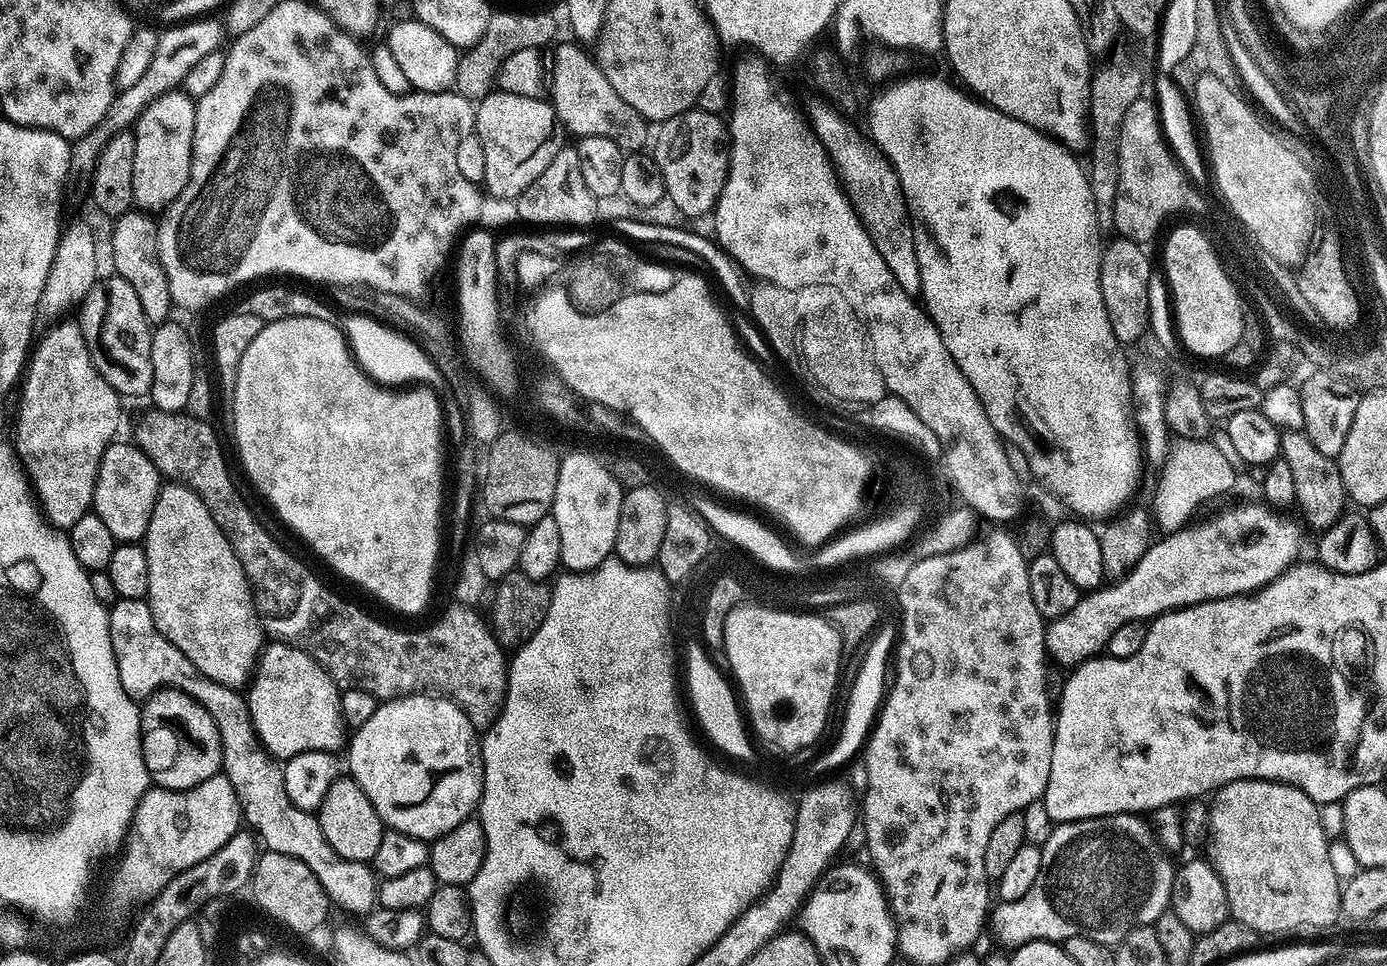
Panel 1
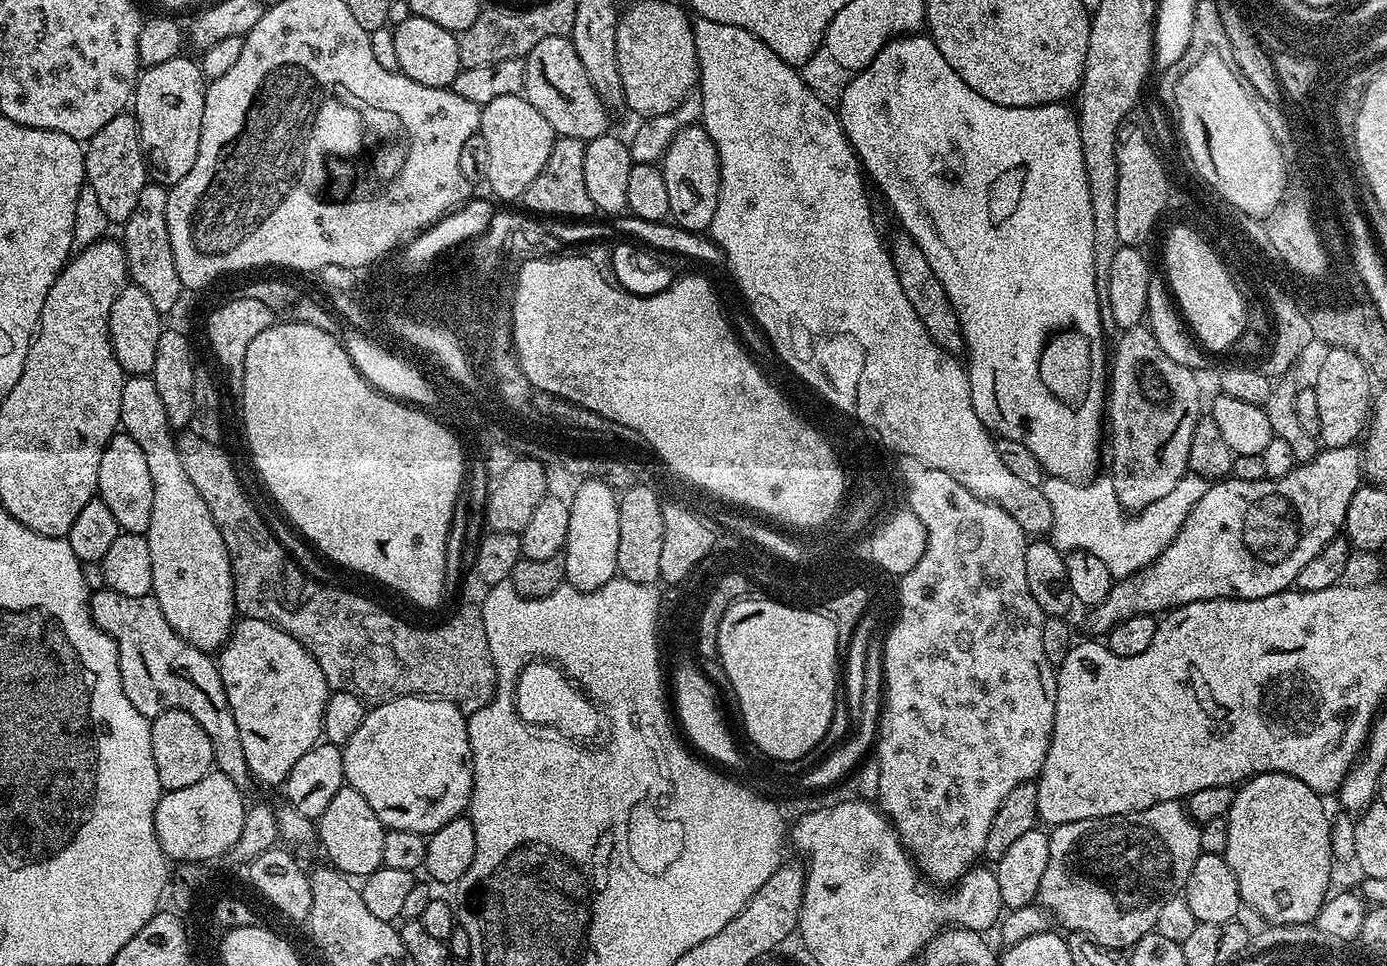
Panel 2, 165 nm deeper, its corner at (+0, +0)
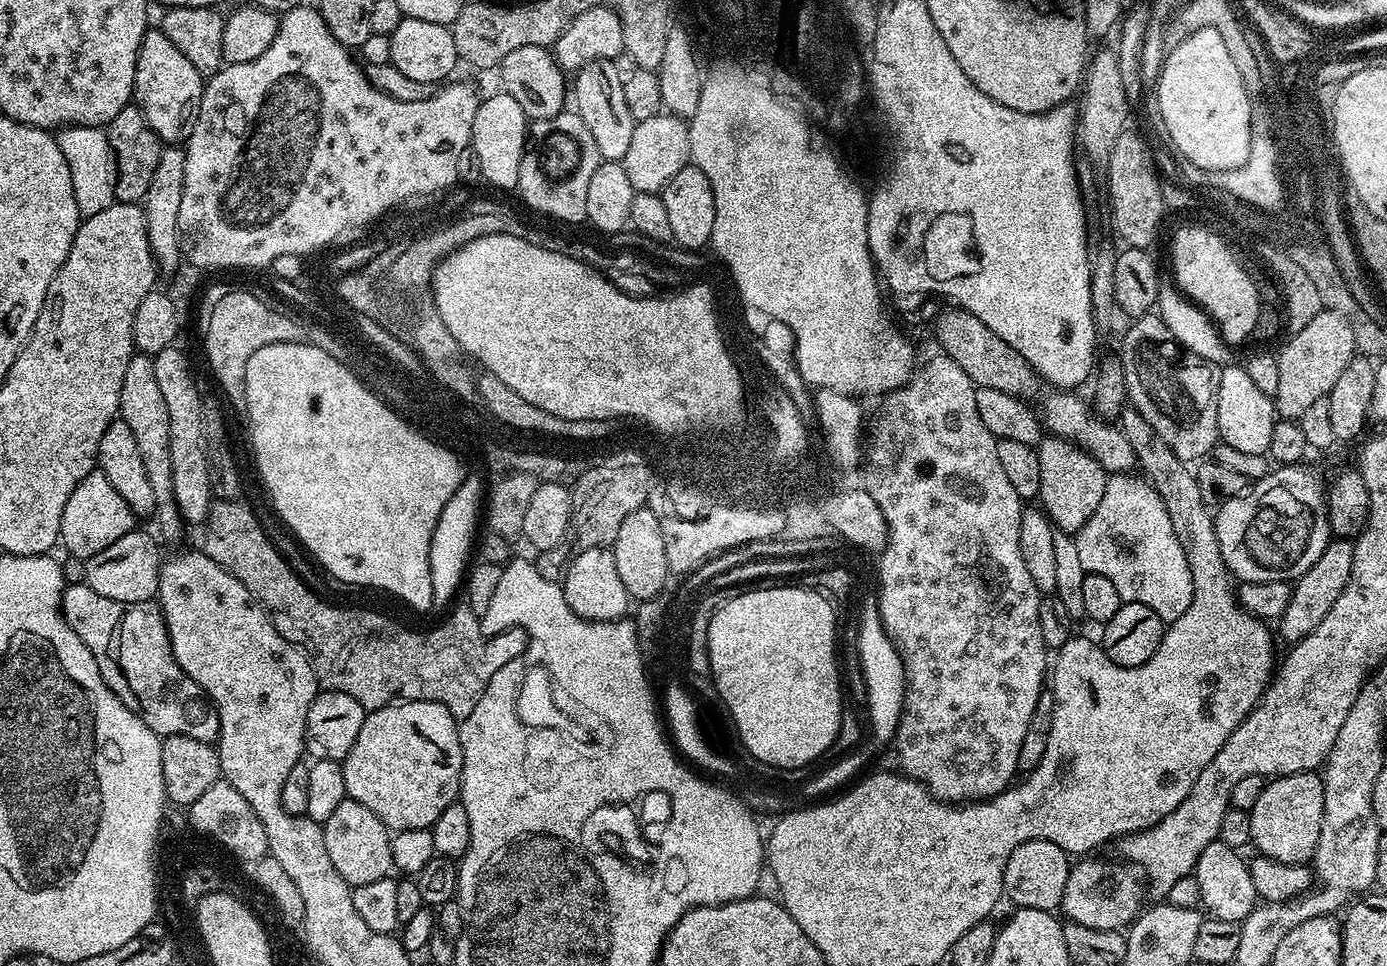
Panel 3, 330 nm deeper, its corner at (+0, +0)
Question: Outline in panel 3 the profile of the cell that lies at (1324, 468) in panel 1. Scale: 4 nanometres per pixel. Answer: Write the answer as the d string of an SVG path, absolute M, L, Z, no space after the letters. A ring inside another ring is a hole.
M1327 310L1318 313L1302 330L1291 333L1287 337L1284 349L1278 352L1278 390L1274 397L1276 415L1281 420L1300 421L1302 414L1313 402L1325 399L1330 390L1334 390L1334 382L1338 382L1342 370L1357 355L1354 342L1354 330L1342 317Z

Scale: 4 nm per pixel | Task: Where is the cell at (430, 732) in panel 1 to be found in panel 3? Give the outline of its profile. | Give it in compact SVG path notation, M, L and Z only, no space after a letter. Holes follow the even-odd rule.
M406 700L403 702L393 702L384 708L378 708L369 711L362 722L362 730L358 730L358 738L354 741L354 746L350 754L342 762L344 765L344 777L346 778L347 799L362 802L366 810L374 810L374 814L384 825L392 832L401 832L402 830L418 830L419 828L431 828L432 824L446 810L446 806L457 803L460 795L460 779L462 778L462 742L460 741L460 729L456 717L433 700Z

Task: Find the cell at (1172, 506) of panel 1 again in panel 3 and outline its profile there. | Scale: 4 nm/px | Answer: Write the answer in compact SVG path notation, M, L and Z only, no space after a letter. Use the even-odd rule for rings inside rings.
M1136 474L1109 475L1102 502L1098 502L1098 510L1090 514L1090 522L1086 522L1086 526L1075 533L1074 539L1085 573L1093 572L1102 574L1102 578L1110 578L1123 603L1138 602L1142 606L1150 606L1150 610L1154 610L1154 614L1166 622L1186 614L1186 606L1190 606L1194 594L1190 566L1186 562L1184 548L1178 542L1178 534L1170 522L1170 514L1147 479Z

